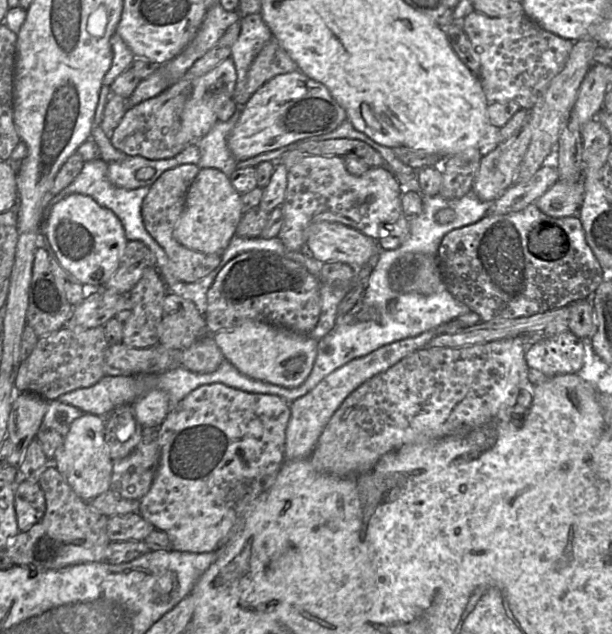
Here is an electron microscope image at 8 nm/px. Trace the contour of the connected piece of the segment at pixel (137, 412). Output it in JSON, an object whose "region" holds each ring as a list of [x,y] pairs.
{"region":[[[156,388],[135,400],[131,407],[135,419],[144,429],[158,428],[170,412],[168,395]]]}

